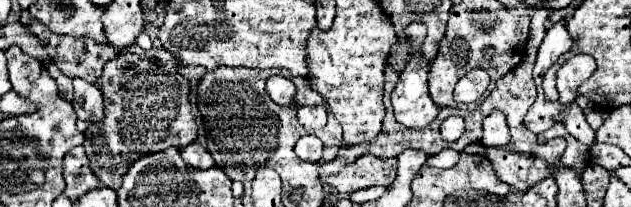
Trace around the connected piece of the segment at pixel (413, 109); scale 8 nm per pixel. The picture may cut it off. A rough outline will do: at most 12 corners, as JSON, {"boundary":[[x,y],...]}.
{"boundary":[[413,52],[391,102],[397,122],[423,128],[439,106],[427,64]]}

